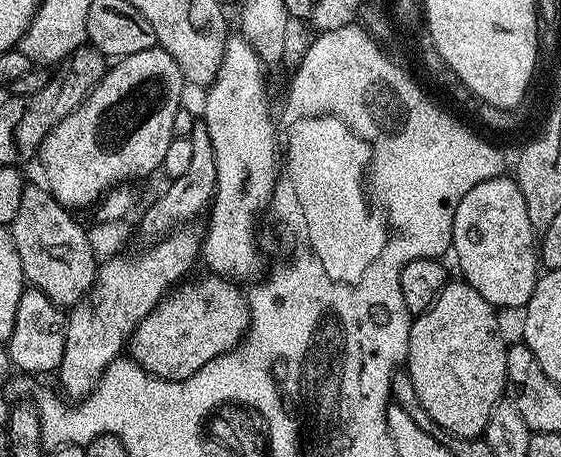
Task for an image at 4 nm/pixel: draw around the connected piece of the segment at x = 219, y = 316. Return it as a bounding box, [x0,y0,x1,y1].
[128,277,250,382]

